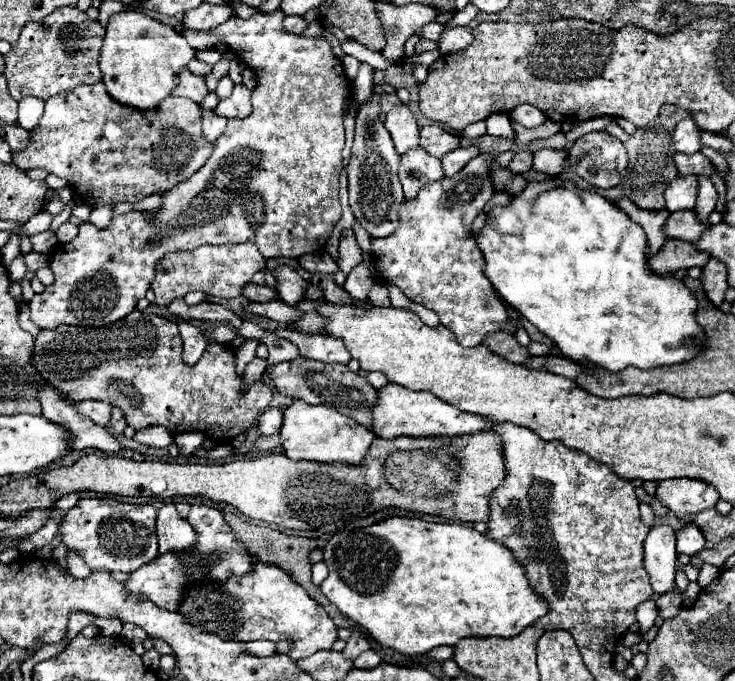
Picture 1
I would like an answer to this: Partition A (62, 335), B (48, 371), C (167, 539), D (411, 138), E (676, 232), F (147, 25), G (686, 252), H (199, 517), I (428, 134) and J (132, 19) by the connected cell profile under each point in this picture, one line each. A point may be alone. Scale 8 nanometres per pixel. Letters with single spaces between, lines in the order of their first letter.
A B
C
D
E
F J
G
H
I

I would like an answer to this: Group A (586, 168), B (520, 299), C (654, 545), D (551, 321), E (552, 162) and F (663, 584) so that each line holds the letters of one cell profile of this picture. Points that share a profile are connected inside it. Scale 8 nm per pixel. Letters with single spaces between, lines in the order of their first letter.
A
B D
C F
E

